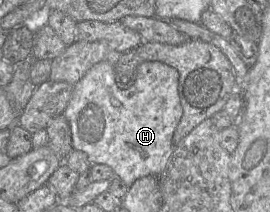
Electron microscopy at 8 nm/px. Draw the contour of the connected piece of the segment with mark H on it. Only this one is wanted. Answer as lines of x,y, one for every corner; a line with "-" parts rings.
113,56
107,60
97,63
84,75
81,80
79,80
75,85
73,85
71,99
63,113
69,123
69,127
71,130
72,148
74,150
84,152
87,155
91,165
104,164
109,166
114,172
114,177
120,178
128,187
130,187
139,178
148,175
159,176
159,174
165,168
174,149
173,135
183,114
183,109
180,103
180,97
178,92
178,86
179,72
175,68
159,61
146,61
136,68
136,79
134,83
128,89
123,90
120,89
115,82

